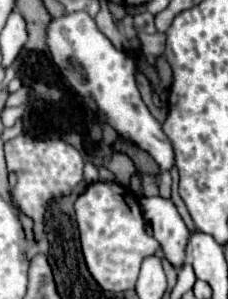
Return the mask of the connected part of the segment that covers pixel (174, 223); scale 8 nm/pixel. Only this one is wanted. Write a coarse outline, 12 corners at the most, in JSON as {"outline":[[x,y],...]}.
{"outline":[[161,195],[139,203],[165,257],[183,265],[189,229]]}

